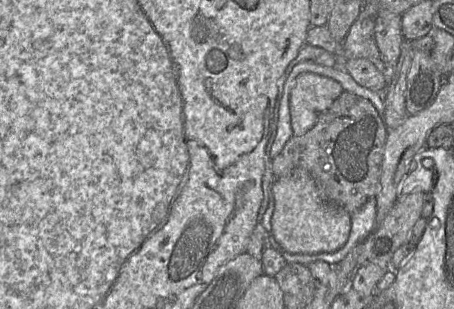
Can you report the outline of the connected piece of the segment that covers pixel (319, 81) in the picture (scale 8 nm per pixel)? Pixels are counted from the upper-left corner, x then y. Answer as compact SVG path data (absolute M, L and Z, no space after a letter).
M309 71L300 73L290 92L290 117L293 135L301 136L309 131L319 117L333 104L342 94L343 88L332 78Z

